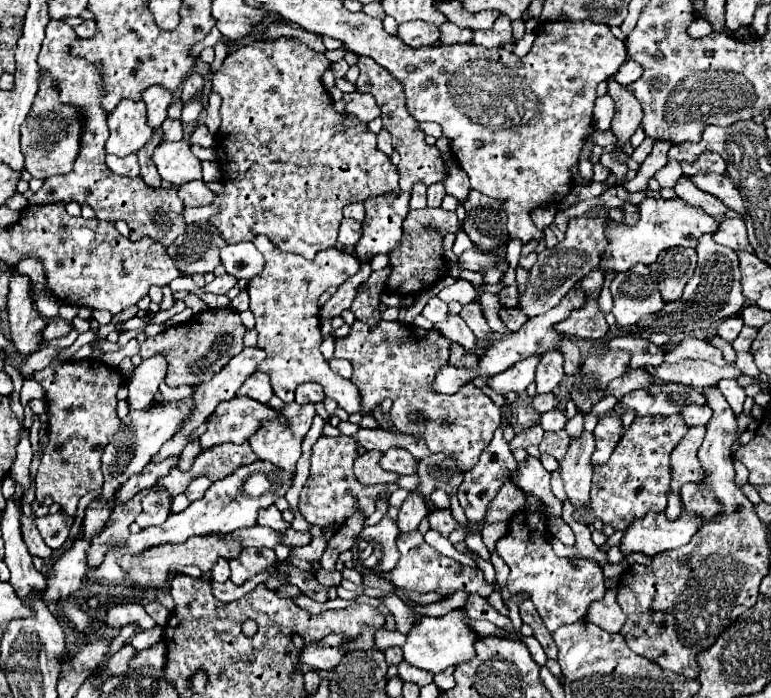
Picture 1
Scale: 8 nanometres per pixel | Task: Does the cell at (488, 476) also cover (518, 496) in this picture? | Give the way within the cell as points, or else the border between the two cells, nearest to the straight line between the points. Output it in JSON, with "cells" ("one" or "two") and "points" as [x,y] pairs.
{"cells":"two","points":[[509,522],[490,523],[487,522],[486,515],[490,508],[490,503],[498,494],[498,491],[511,480]]}

